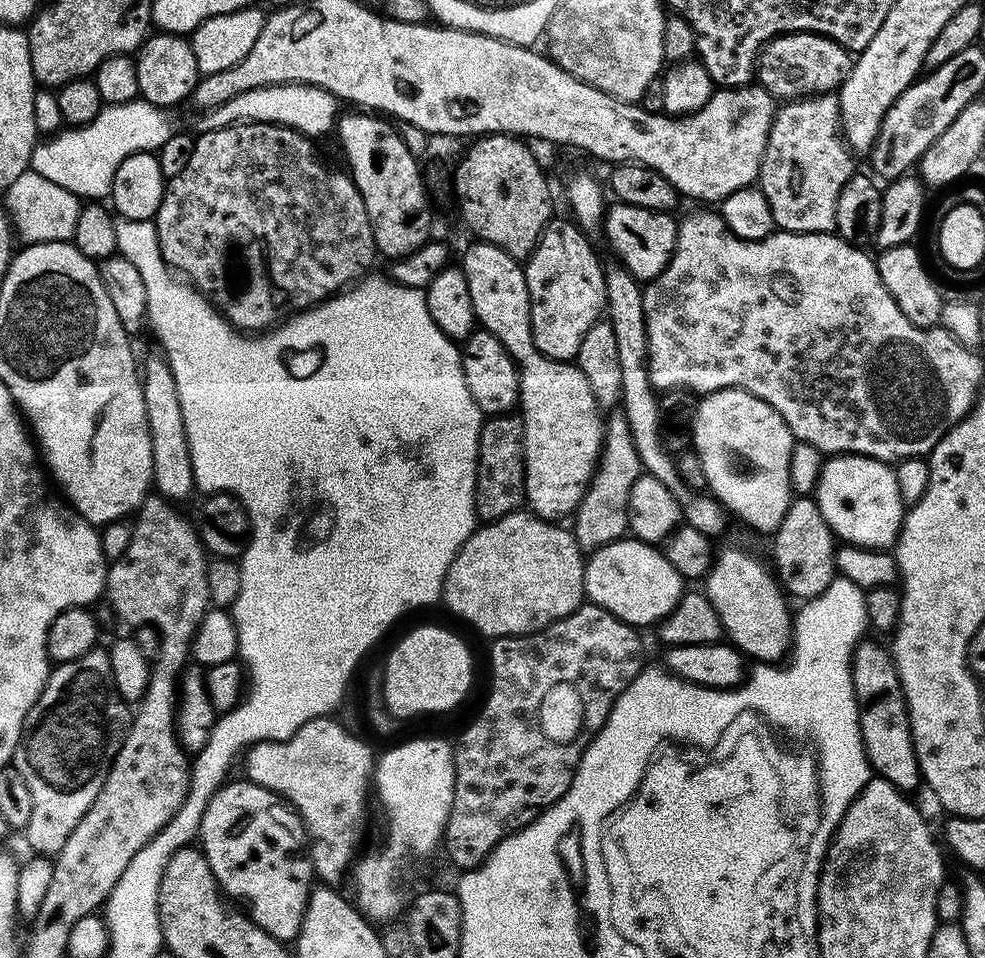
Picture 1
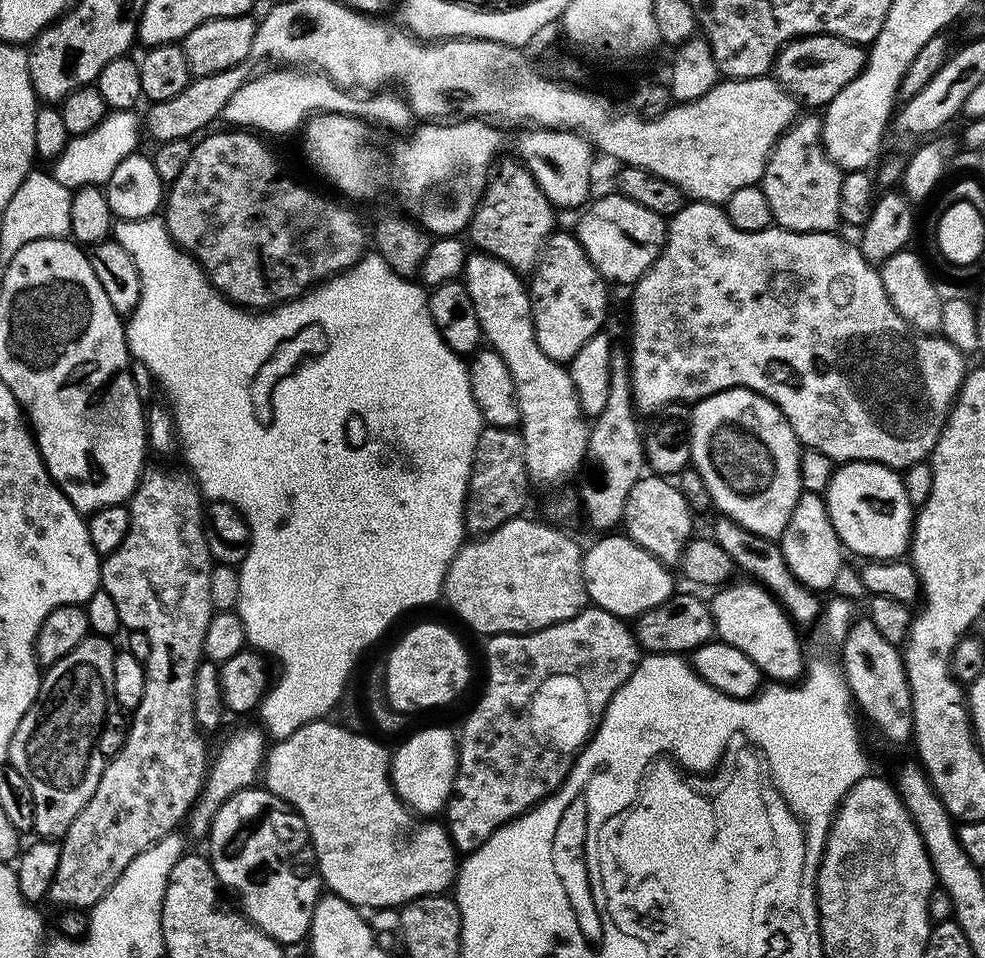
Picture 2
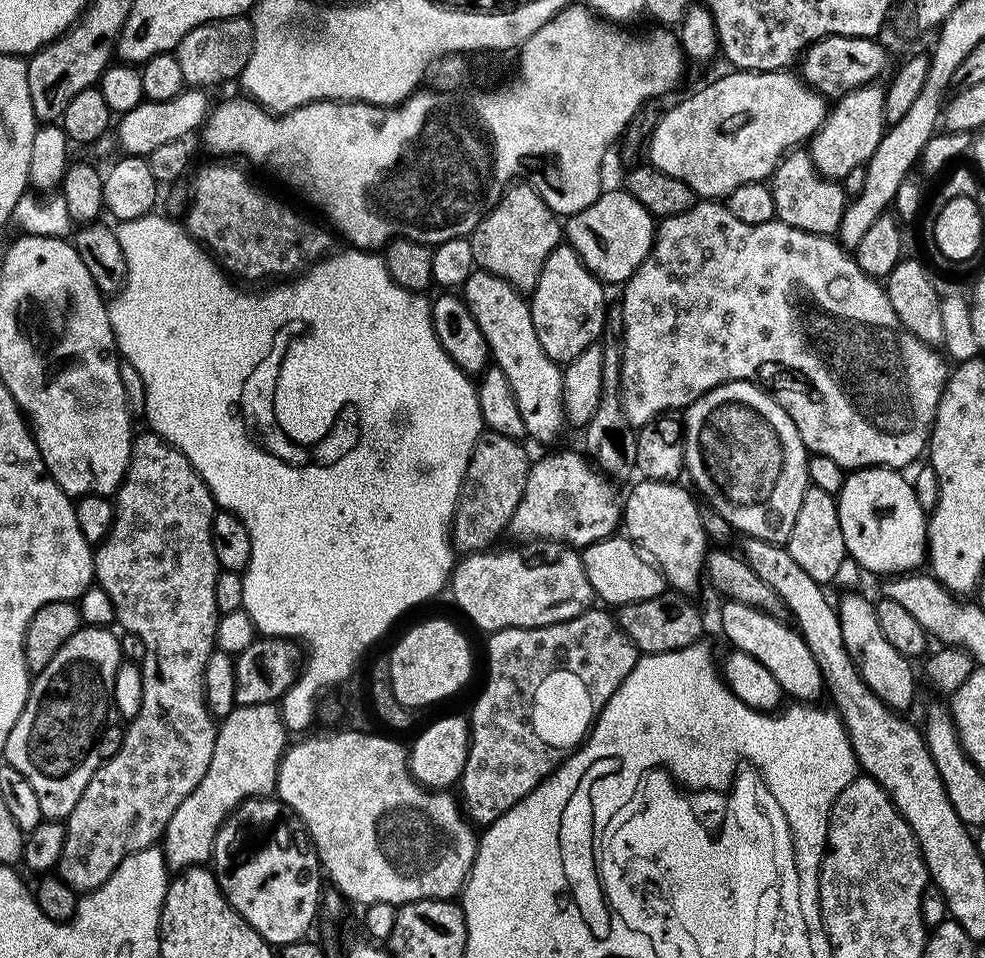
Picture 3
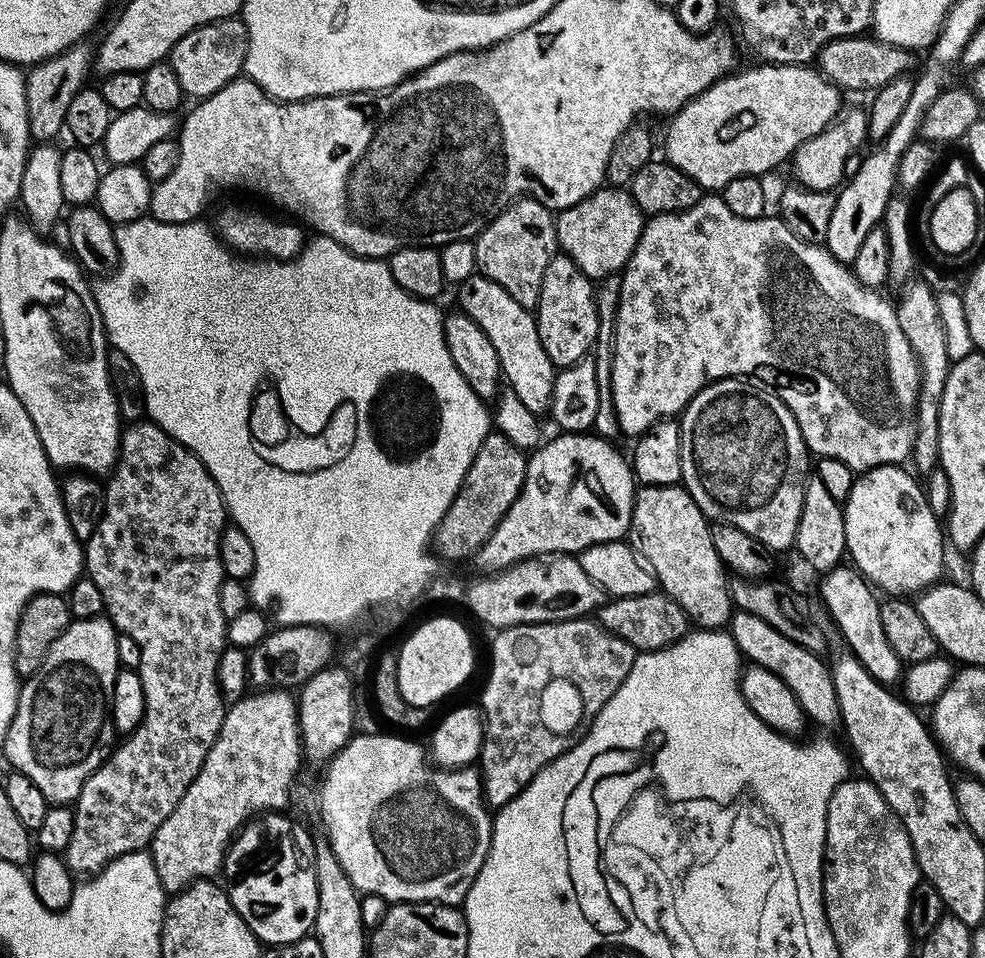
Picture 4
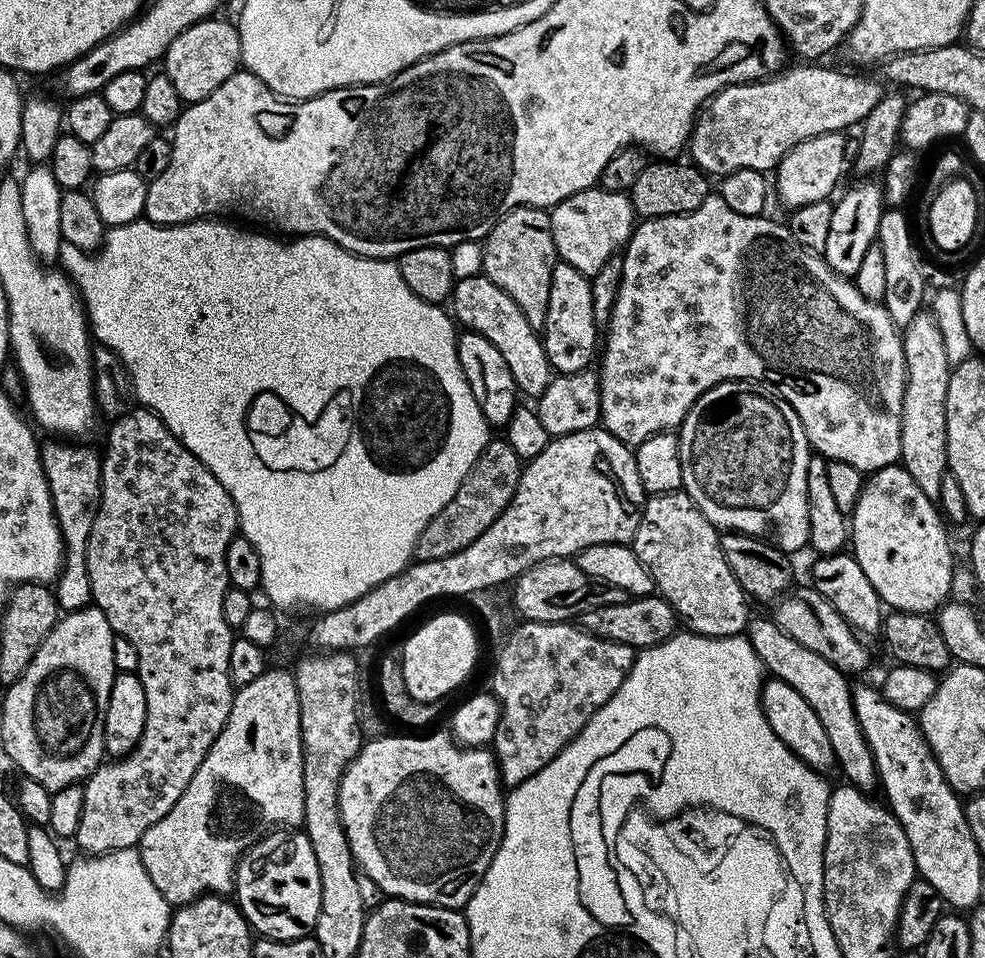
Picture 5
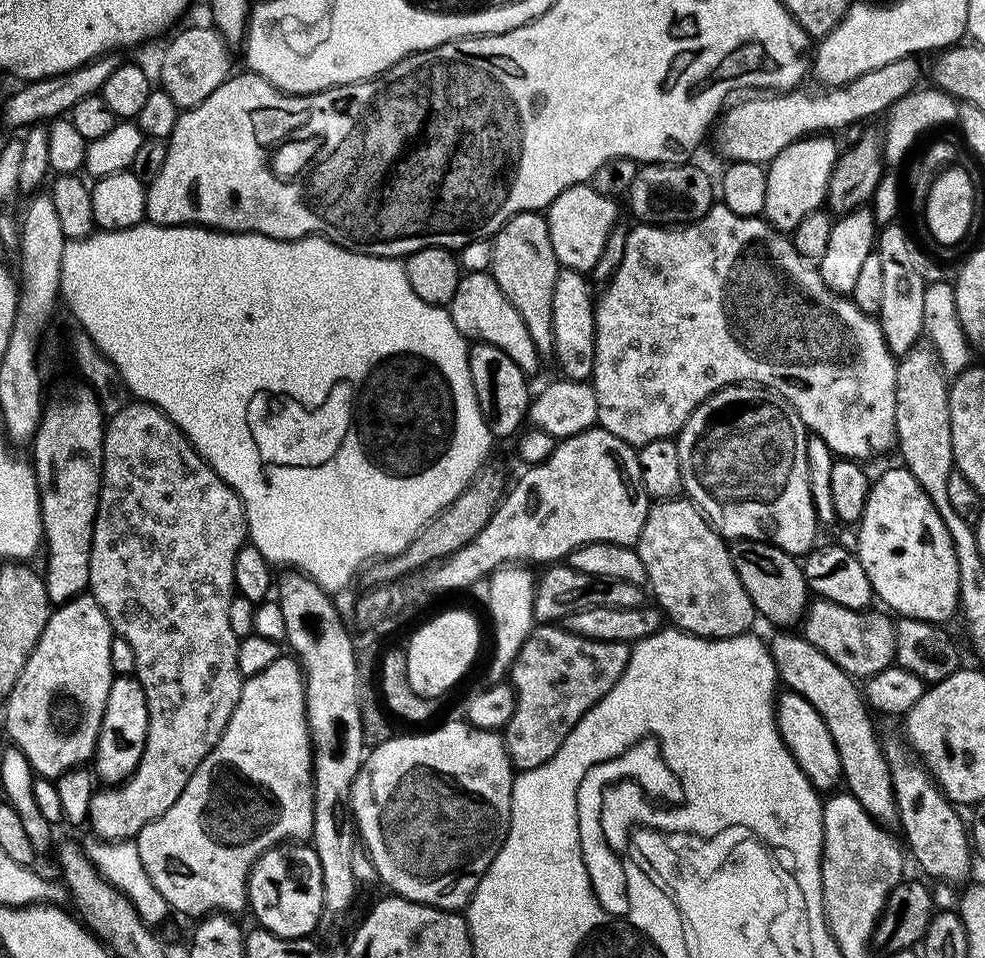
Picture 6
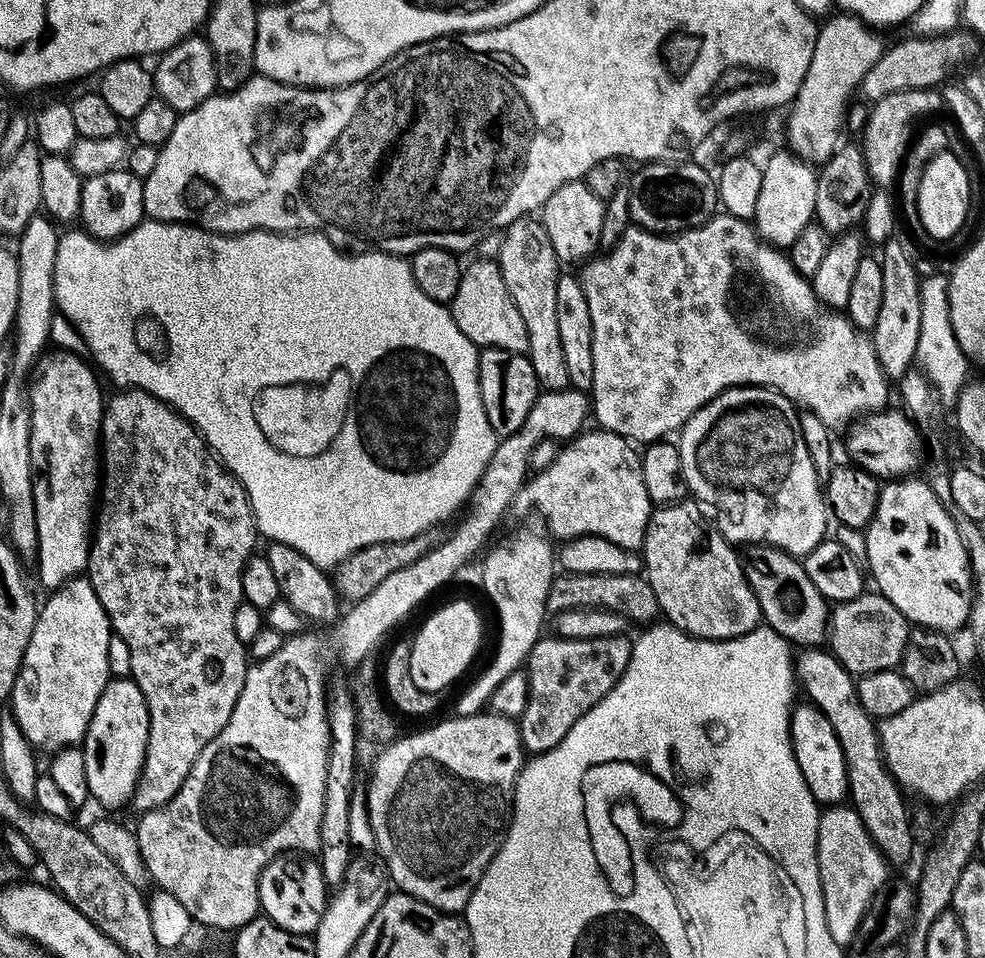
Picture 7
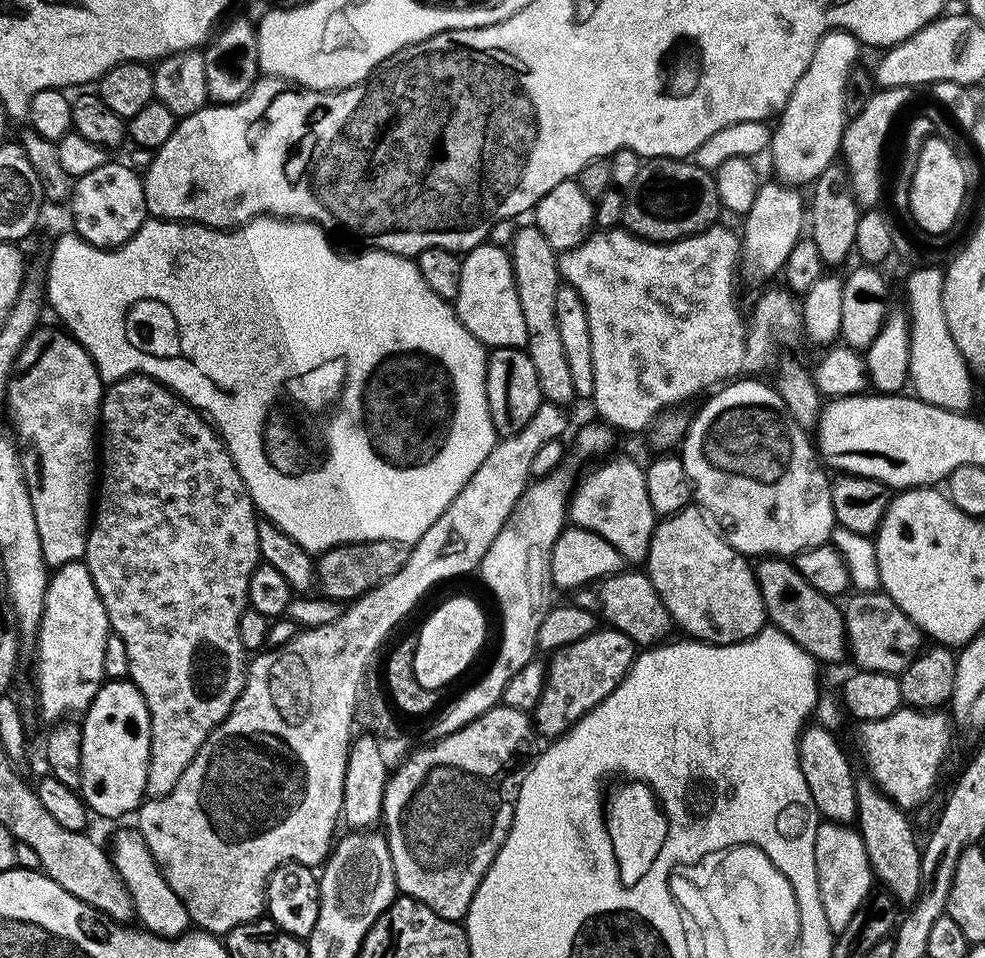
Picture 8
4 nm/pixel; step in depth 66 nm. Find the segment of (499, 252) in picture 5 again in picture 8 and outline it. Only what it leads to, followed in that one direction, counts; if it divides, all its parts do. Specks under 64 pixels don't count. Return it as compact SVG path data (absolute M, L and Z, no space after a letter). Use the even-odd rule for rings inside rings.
M520 226L512 239L510 255L518 302L522 306L522 318L526 322L526 351L530 362L534 362L534 370L538 370L538 386L542 390L544 400L561 406L577 403L578 397L574 390L570 365L558 330L558 317L555 316L558 290L562 283L558 254L552 249L550 242L546 242L546 234L542 234L542 230L534 226Z

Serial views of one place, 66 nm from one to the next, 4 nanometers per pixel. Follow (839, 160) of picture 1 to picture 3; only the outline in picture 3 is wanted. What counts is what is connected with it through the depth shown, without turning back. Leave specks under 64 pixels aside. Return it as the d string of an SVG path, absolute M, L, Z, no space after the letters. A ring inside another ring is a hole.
M793 150L781 159L770 177L775 219L803 232L832 236L839 233L842 214L846 207L843 183L829 180L814 166L811 151Z

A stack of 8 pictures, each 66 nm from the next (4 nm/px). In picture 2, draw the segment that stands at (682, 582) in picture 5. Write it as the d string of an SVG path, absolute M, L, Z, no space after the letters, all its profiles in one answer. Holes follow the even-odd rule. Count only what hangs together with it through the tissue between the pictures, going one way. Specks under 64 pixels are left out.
M645 474L638 482L634 482L634 490L630 490L630 498L626 498L622 528L634 543L646 549L651 556L658 558L666 565L676 566L680 563L684 547L689 540L693 539L692 521L694 521L693 512L677 485L671 479L655 474Z

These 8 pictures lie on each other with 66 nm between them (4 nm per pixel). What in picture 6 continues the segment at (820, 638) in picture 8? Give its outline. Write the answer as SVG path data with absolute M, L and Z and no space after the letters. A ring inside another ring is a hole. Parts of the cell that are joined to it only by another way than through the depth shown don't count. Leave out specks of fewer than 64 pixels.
M760 540L735 541L731 545L729 552L739 581L742 582L743 589L749 594L752 605L755 606L759 615L766 617L768 621L778 628L792 628L794 627L792 625L795 623L797 625L803 619L810 602L810 589L805 580L803 565L797 557L767 541Z

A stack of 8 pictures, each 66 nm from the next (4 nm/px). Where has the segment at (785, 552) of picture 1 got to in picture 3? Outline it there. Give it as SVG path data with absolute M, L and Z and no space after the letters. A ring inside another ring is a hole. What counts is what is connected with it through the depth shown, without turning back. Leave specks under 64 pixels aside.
M809 486L806 494L802 494L802 506L798 506L798 518L794 518L786 547L790 558L794 558L794 562L798 562L798 566L802 566L802 570L806 570L814 582L831 585L831 580L843 570L844 560L848 556L846 538L842 538L842 522L838 522L835 496Z

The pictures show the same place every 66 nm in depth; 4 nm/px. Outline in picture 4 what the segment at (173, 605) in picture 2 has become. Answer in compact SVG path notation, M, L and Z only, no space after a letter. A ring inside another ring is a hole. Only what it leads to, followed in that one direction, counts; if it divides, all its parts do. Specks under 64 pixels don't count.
M141 418L137 424L132 424L123 429L120 434L120 452L116 456L116 467L112 469L103 485L104 490L104 513L100 515L98 526L94 534L84 544L84 572L87 579L98 586L98 594L102 594L104 612L117 633L130 634L134 642L138 642L138 650L142 650L142 662L138 669L142 678L142 694L144 695L144 713L142 722L127 737L128 740L116 753L109 755L103 764L99 764L91 774L84 780L82 790L74 802L74 834L70 834L68 847L62 853L62 859L74 874L95 874L104 869L111 860L118 859L122 854L139 852L151 845L154 834L170 814L174 814L174 806L182 802L182 794L190 790L190 782L198 778L198 770L206 762L206 754L214 746L218 734L222 730L222 722L226 711L226 701L220 692L216 681L218 674L218 660L222 658L225 647L228 644L228 621L218 607L218 590L225 580L222 562L218 558L218 542L229 519L228 509L224 507L224 499L214 482L214 478L206 470L206 466L188 448L177 442L166 430L162 430L147 418Z

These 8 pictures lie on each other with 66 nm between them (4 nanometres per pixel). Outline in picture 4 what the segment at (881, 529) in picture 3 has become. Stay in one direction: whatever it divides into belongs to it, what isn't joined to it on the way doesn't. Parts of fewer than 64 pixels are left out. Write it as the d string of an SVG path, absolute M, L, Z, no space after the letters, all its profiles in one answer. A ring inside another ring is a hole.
M887 464L859 473L842 504L851 563L869 584L896 598L911 597L937 583L944 572L944 544L946 548L945 529L930 510L923 487L904 470Z

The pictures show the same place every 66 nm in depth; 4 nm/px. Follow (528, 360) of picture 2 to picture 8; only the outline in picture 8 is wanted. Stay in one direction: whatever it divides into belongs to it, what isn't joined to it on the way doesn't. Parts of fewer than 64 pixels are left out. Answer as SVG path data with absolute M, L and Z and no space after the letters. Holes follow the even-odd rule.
M485 242L463 253L462 283L458 285L458 298L454 302L456 316L478 338L478 342L494 348L524 348L527 345L526 322L518 302L514 282L512 257L507 247Z

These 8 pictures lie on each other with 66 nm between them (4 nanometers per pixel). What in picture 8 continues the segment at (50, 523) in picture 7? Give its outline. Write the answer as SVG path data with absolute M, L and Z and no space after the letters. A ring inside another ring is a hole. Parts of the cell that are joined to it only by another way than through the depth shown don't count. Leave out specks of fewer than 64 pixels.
M41 326L24 343L16 355L16 367L8 379L6 401L8 416L12 419L11 431L22 453L24 481L30 490L30 506L34 506L34 522L38 522L42 558L52 570L84 558L88 529L94 520L94 485L98 480L98 421L100 402L104 399L106 387L88 351L67 331L56 328Z

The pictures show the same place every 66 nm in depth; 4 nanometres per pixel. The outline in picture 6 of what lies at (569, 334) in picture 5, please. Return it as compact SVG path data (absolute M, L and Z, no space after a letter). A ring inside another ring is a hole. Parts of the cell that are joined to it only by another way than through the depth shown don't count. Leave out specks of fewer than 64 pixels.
M561 267L558 282L554 282L554 361L561 368L563 379L591 381L594 370L594 354L596 353L596 306L594 303L593 285L583 272L575 272L573 268Z

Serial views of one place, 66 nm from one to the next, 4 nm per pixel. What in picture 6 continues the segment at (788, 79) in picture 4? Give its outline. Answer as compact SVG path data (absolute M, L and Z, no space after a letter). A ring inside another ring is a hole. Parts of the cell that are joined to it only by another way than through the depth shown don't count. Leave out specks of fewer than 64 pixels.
M916 58L890 62L890 66L870 70L870 74L854 78L843 88L828 88L821 96L789 90L779 94L756 94L753 100L733 103L715 125L716 144L729 156L729 161L767 165L782 149L798 139L813 134L832 134L835 128L848 128L879 112L880 115L887 113L894 102L907 96L921 83L920 62Z

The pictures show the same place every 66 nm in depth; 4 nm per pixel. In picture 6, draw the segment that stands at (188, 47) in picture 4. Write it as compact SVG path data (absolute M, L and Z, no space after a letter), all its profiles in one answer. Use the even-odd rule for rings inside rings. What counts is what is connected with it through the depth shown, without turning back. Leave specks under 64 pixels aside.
M211 26L205 28L188 28L180 32L168 44L164 57L160 60L159 87L174 98L176 105L182 109L197 108L222 82L228 79L232 68L232 56L230 46L224 37Z

